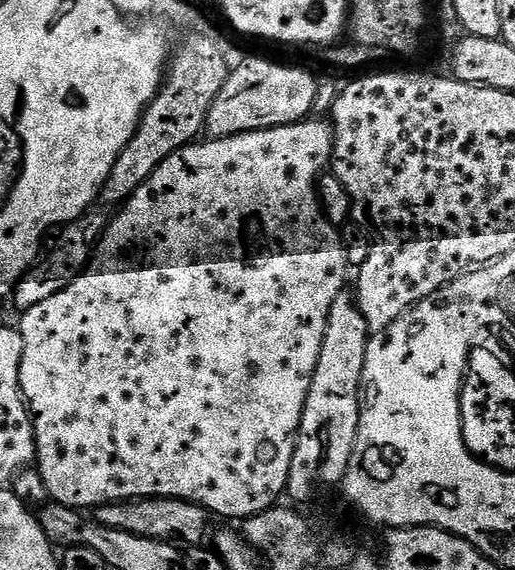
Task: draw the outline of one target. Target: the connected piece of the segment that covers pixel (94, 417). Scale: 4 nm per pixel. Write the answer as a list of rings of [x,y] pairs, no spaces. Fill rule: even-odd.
[[[306,120],[270,130],[243,132],[226,138],[201,141],[194,141],[181,150],[175,151],[171,156],[167,156],[167,160],[163,160],[163,164],[155,168],[153,175],[130,196],[128,202],[116,211],[118,214],[106,225],[105,233],[101,235],[95,247],[95,253],[92,255],[88,269],[82,272],[67,288],[63,288],[63,292],[51,296],[51,300],[43,300],[43,304],[35,304],[35,308],[24,311],[20,315],[19,329],[23,336],[23,360],[19,368],[19,380],[21,381],[21,396],[25,399],[26,407],[33,419],[33,435],[37,445],[35,469],[42,476],[48,497],[52,501],[63,503],[64,506],[96,508],[104,506],[107,502],[128,502],[135,498],[182,498],[184,502],[193,502],[197,506],[202,506],[203,509],[209,511],[210,515],[217,517],[218,514],[221,518],[244,520],[261,514],[265,510],[273,509],[278,505],[280,498],[277,497],[286,493],[289,484],[289,469],[293,463],[293,452],[297,448],[297,430],[301,426],[303,408],[307,404],[307,392],[311,388],[313,373],[319,364],[319,352],[323,348],[327,316],[331,312],[331,304],[335,304],[335,296],[339,296],[346,289],[345,246],[341,242],[338,227],[329,222],[318,197],[318,179],[330,165],[333,156],[333,127],[325,120]]]

